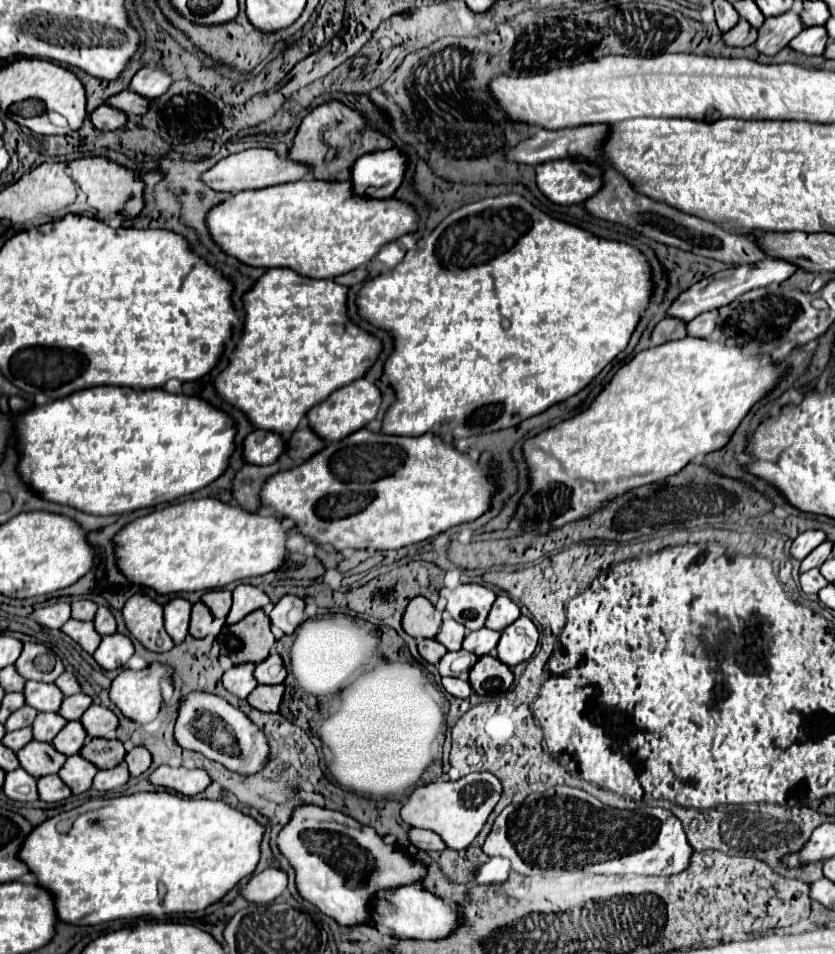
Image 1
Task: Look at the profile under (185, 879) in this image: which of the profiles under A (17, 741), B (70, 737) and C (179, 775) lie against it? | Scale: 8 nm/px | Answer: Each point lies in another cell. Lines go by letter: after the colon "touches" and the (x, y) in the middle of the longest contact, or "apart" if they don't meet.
A: apart
B: apart
C: touches (180, 793)

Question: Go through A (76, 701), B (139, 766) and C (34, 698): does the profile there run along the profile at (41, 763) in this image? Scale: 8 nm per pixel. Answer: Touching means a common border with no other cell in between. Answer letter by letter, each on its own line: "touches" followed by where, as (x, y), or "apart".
A: apart
B: apart
C: apart

